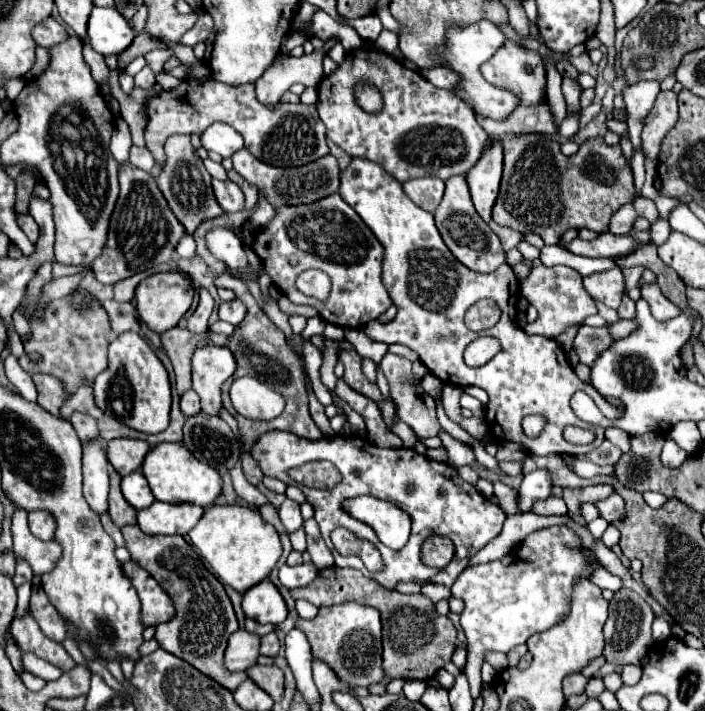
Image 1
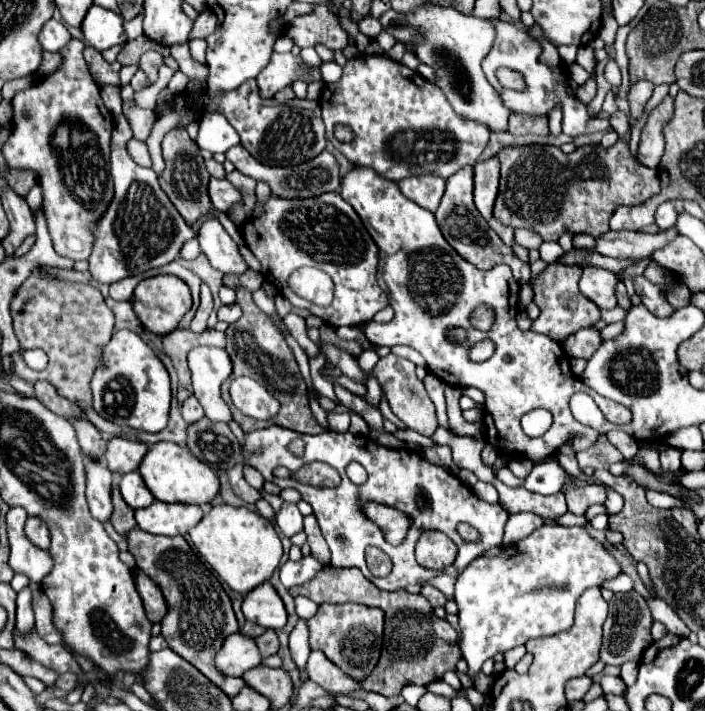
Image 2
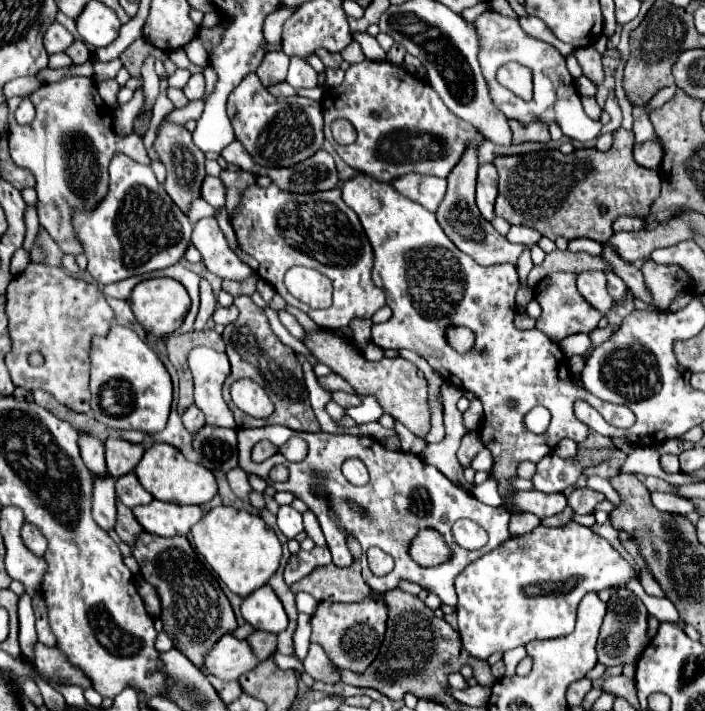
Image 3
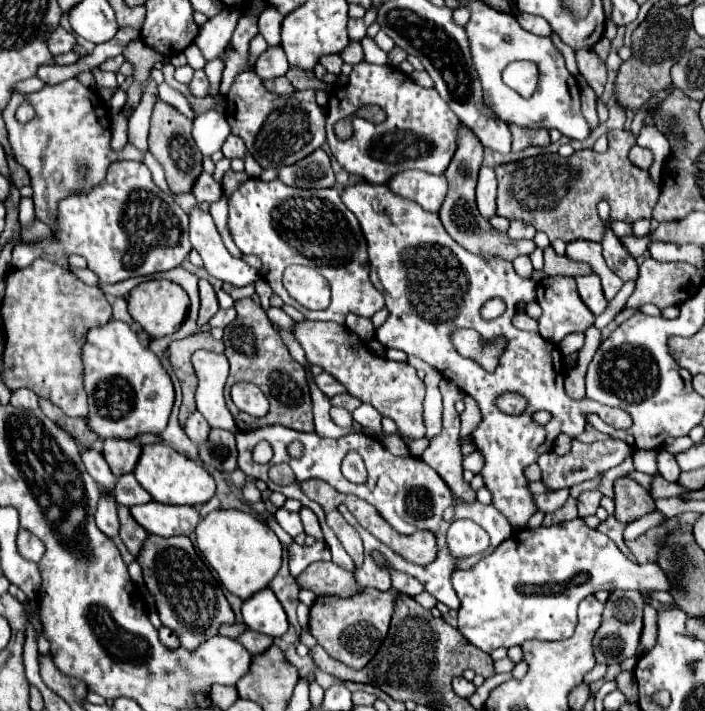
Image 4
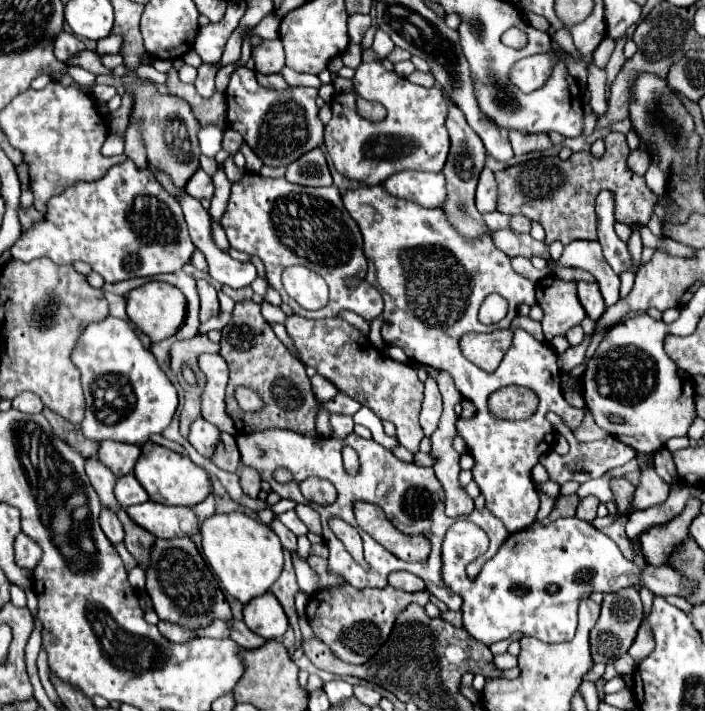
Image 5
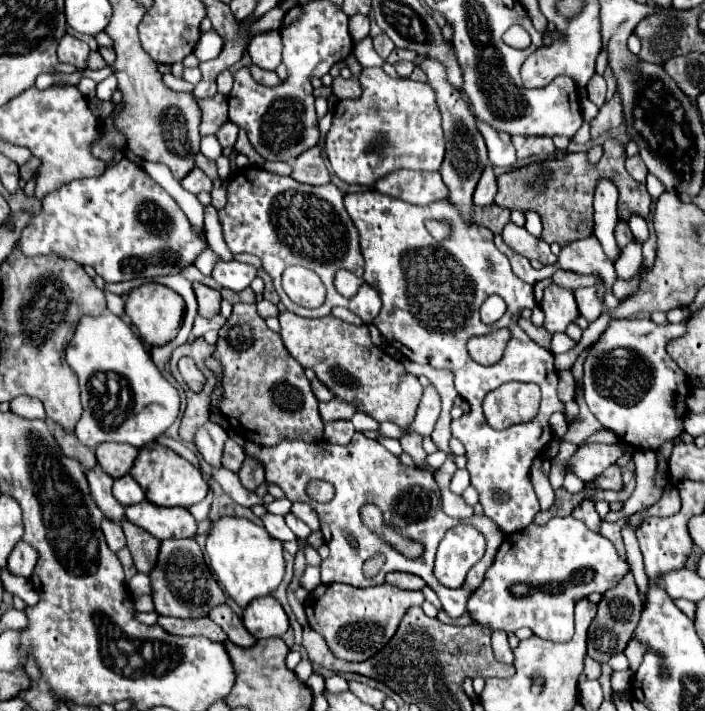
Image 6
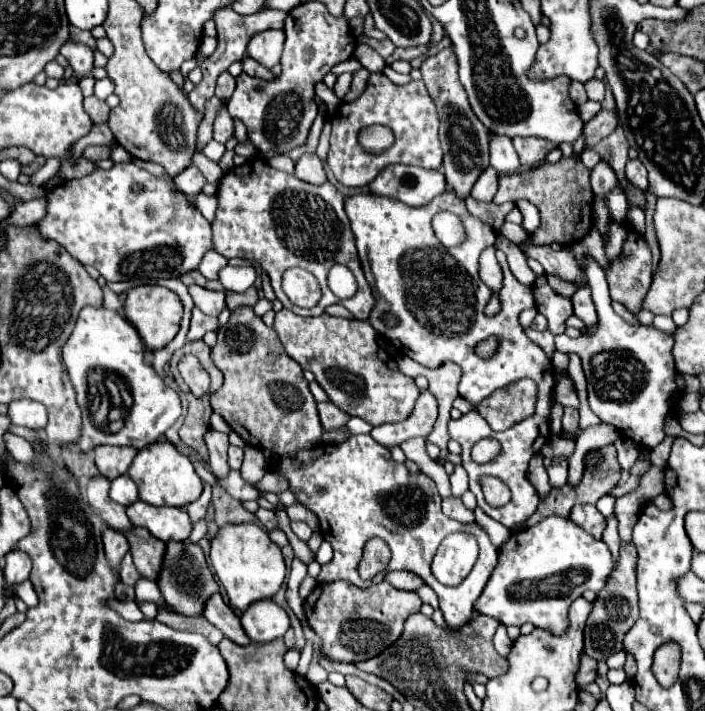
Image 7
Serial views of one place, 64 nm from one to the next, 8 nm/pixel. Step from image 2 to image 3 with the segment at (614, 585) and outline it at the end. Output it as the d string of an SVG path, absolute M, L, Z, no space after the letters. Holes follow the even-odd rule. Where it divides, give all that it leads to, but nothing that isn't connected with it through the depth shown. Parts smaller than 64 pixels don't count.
M630 582L626 588L632 590L632 592L636 592L640 596L648 613L654 616L659 622L670 622L680 626L684 630L685 623L680 619L678 611L670 600L665 597L657 598L648 595L640 582Z

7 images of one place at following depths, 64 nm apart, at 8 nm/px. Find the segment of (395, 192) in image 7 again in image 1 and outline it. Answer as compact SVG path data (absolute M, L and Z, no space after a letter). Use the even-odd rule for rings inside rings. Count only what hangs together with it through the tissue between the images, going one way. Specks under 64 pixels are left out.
M412 178L402 184L406 196L420 208L434 212L444 194L444 182L440 178Z

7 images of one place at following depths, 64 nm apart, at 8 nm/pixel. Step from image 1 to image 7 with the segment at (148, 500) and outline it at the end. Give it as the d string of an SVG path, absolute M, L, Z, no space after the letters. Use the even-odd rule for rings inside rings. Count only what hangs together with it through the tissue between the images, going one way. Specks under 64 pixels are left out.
M128 474L116 478L110 482L110 498L122 506L130 506L138 500L138 488L132 482L132 478Z

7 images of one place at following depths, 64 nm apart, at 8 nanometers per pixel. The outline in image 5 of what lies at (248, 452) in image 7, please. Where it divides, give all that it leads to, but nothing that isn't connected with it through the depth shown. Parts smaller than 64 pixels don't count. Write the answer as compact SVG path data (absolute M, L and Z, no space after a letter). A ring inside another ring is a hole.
M242 466L240 470L238 470L238 476L240 476L240 484L242 484L242 490L248 494L248 496L252 496L252 498L256 498L258 496L258 492L260 492L260 472L256 470L256 468L252 468L252 466Z

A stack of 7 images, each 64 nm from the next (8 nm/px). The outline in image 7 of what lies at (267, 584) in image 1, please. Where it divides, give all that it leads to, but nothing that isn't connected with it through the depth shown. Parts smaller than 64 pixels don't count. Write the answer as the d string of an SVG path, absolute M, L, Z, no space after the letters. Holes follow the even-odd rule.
M262 600L260 604L252 604L252 608L248 608L240 620L248 638L258 644L282 638L290 628L288 614L272 600Z

